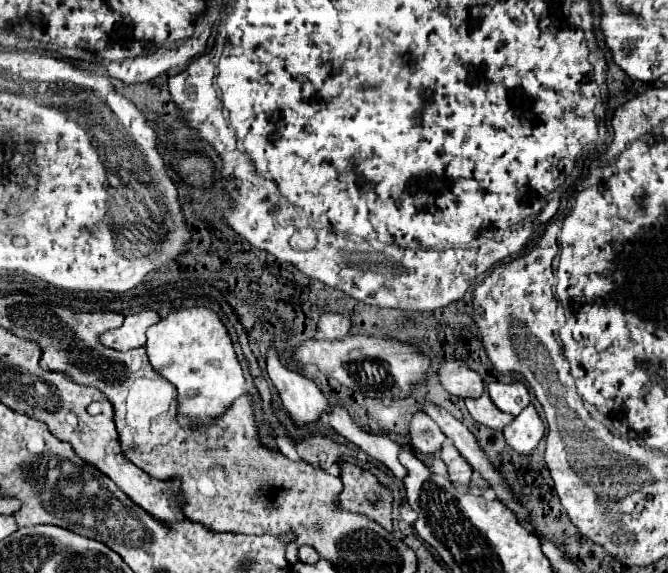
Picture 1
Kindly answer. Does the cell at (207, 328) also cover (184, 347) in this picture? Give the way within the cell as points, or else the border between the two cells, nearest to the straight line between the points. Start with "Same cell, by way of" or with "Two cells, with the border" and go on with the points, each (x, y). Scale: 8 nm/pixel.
Same cell, by way of (206, 347)

